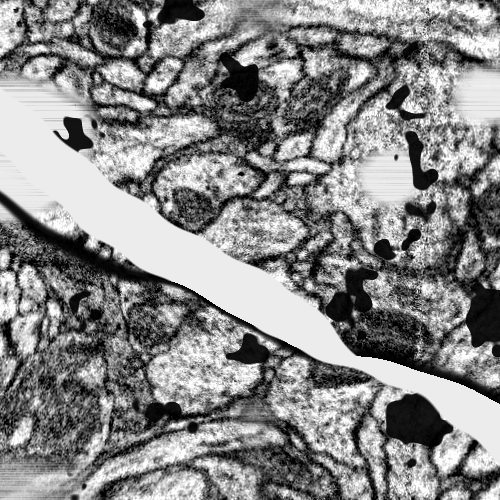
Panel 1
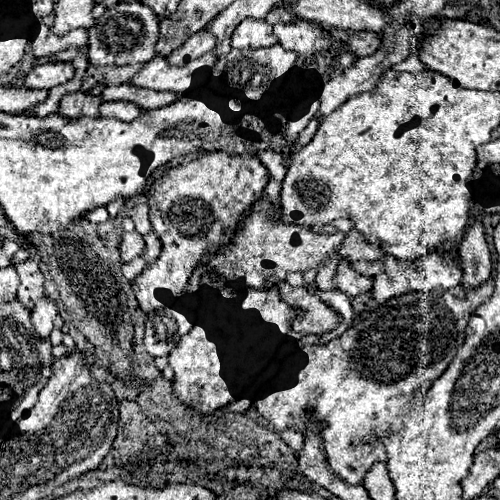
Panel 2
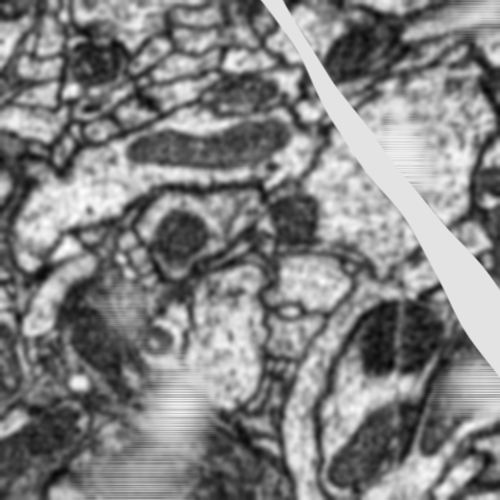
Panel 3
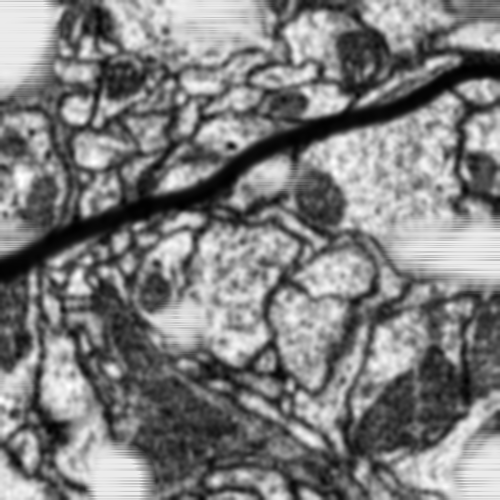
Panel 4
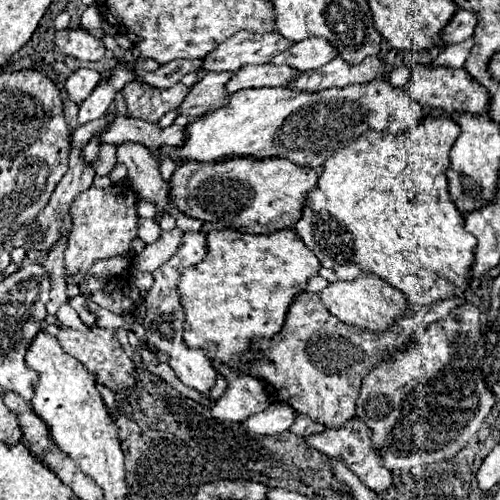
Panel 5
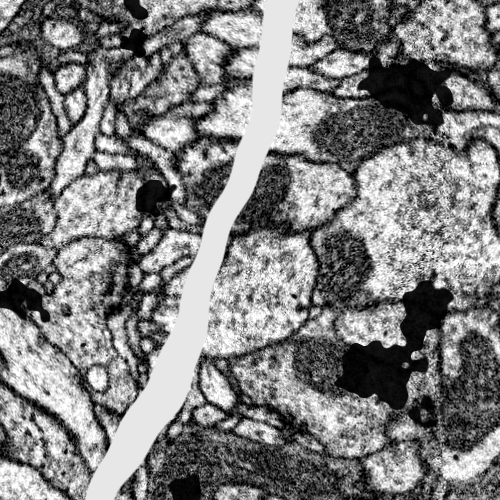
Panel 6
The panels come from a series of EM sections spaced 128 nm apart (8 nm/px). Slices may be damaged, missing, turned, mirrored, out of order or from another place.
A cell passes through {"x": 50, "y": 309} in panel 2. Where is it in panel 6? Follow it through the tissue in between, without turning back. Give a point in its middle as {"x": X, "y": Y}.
{"x": 106, "y": 207}

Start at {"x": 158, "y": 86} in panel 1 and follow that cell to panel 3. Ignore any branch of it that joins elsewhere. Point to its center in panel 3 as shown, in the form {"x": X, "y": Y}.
{"x": 176, "y": 66}

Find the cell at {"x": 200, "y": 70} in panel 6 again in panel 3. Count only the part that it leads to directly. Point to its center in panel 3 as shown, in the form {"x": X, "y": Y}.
{"x": 132, "y": 115}

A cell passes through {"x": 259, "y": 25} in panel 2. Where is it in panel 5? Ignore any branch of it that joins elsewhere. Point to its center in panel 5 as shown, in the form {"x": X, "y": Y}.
{"x": 310, "y": 54}

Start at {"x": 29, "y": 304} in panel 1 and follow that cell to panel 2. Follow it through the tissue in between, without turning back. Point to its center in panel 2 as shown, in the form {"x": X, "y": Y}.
{"x": 32, "y": 288}

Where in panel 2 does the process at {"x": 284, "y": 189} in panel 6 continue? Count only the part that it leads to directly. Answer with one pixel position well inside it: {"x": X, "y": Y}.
{"x": 199, "y": 207}

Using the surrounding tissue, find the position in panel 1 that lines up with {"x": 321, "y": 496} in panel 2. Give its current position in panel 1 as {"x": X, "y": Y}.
{"x": 325, "y": 477}

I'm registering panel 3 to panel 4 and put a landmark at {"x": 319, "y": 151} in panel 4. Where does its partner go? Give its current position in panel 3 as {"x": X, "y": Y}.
{"x": 304, "y": 186}

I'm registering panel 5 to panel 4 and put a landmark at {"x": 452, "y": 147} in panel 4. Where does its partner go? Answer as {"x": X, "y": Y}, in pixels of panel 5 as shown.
{"x": 448, "y": 172}

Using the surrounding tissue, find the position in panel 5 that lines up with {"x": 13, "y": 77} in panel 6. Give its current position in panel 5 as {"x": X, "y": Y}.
{"x": 34, "y": 88}

